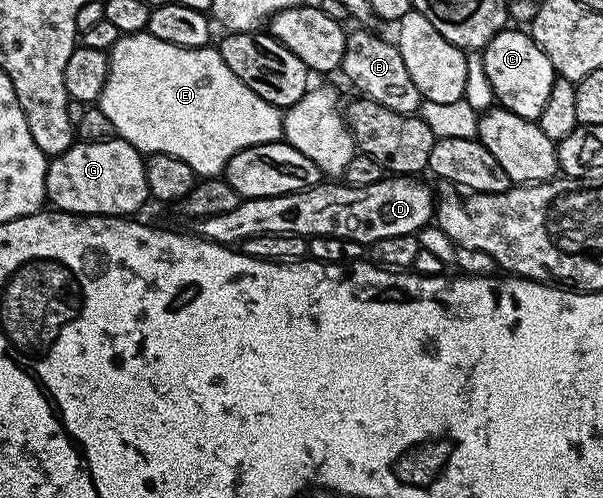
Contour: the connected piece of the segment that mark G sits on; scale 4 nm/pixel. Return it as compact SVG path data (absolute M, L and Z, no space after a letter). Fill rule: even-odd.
M119 136L101 142L73 141L69 150L49 161L44 193L57 211L89 216L132 216L150 198L144 158Z

